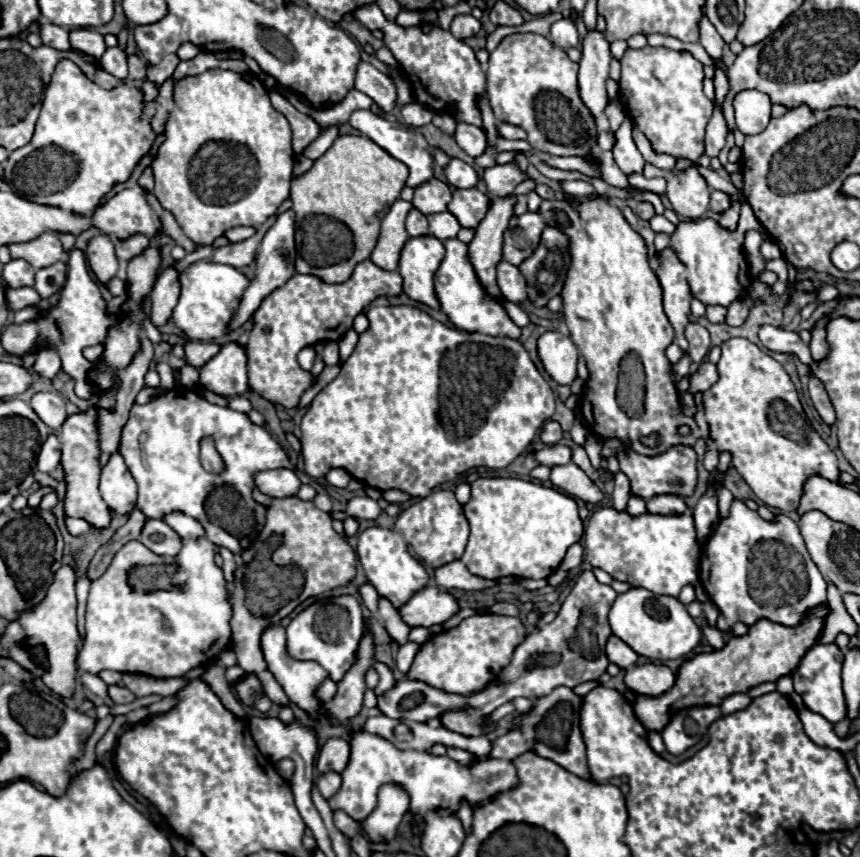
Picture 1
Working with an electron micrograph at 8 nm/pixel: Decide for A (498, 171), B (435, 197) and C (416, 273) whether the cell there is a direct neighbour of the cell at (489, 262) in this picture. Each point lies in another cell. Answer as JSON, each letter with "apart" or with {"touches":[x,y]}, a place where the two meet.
{"A":{"touches":[500,195]},"B":"apart","C":"apart"}

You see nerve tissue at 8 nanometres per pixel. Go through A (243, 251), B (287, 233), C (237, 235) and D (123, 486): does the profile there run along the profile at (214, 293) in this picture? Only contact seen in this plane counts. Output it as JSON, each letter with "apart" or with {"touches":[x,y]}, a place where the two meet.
{"A":{"touches":[227,263]},"B":{"touches":[239,305]},"C":"apart","D":"apart"}

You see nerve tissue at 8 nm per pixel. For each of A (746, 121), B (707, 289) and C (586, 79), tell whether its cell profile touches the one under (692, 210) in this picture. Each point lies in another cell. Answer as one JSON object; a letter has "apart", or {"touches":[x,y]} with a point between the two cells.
{"A":"apart","B":{"touches":[694,219]},"C":"apart"}

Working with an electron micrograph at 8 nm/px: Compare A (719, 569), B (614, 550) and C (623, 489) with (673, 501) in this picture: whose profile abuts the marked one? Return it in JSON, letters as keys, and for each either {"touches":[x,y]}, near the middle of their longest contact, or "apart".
{"A":"apart","B":{"touches":[666,515]},"C":"apart"}

